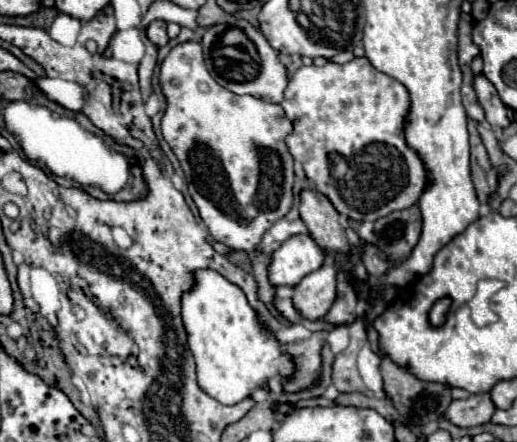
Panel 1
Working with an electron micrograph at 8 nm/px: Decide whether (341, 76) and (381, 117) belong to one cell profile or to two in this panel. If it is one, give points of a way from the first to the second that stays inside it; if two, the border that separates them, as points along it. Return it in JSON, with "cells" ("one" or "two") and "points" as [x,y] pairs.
{"cells":"one","points":[[383,91]]}

